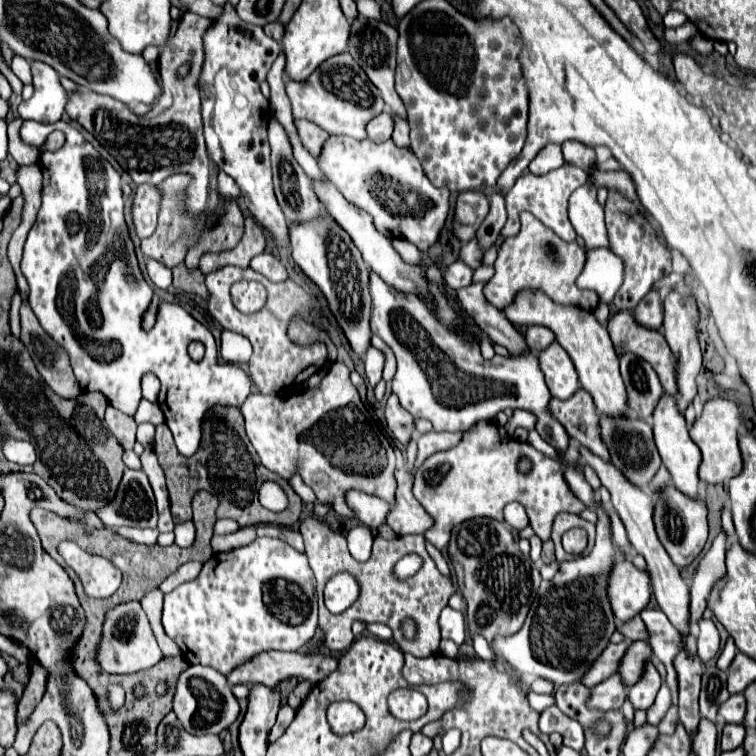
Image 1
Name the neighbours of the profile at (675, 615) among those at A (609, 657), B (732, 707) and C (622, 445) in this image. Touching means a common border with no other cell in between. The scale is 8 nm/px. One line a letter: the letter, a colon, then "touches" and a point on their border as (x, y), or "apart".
A: apart
B: apart
C: touches (625, 477)

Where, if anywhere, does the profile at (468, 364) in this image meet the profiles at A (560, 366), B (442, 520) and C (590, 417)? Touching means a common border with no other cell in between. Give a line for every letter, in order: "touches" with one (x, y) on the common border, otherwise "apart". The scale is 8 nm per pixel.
A: touches (543, 375)
B: touches (477, 421)
C: touches (563, 427)

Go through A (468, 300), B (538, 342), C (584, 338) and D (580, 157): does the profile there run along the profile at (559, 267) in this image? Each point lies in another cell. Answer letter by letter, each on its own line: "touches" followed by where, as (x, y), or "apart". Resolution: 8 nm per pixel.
A: touches (488, 300)
B: apart
C: touches (549, 298)
D: apart

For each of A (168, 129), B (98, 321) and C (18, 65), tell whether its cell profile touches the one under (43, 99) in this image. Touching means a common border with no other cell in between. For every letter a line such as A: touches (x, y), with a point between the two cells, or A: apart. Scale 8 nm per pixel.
A: touches (67, 101)
B: touches (39, 122)
C: touches (31, 73)

